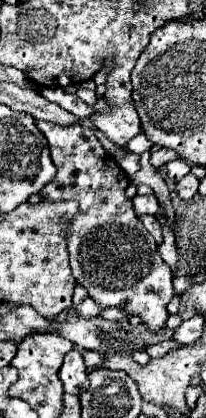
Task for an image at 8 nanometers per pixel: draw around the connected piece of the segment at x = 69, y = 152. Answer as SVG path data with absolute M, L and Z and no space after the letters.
M38 122L38 128L48 140L50 148L50 158L54 160L56 166L56 178L42 190L46 194L46 200L60 202L60 200L76 200L80 204L80 210L74 218L74 224L70 226L68 232L68 252L70 252L70 268L74 272L74 278L80 286L84 286L94 302L104 308L124 308L128 314L138 316L142 324L158 332L166 326L168 312L166 304L170 302L174 290L172 290L172 270L166 266L166 262L158 254L158 244L150 236L150 232L142 226L138 220L132 200L124 196L124 190L128 188L130 180L126 172L116 164L116 160L106 154L100 146L100 142L94 136L94 130L84 124L74 124L74 126L58 126L50 122Z

